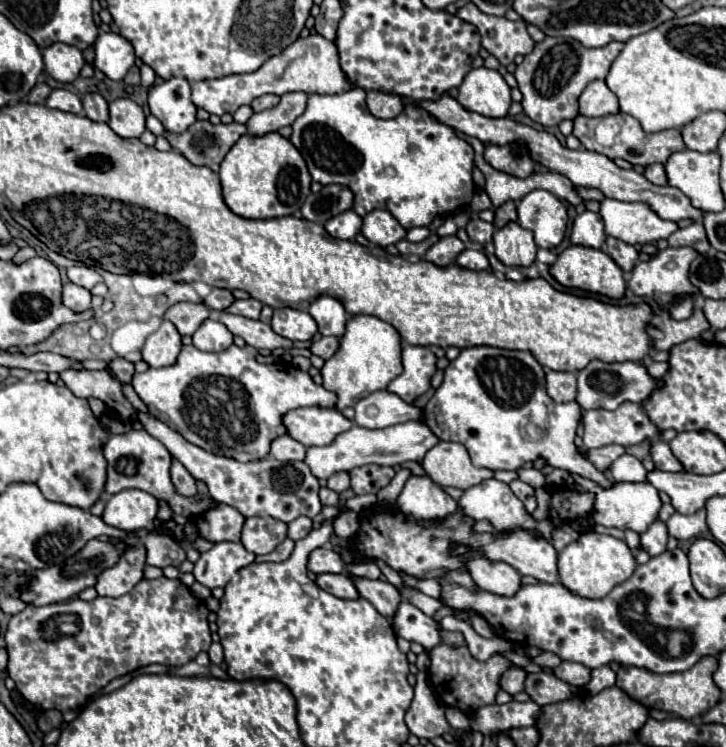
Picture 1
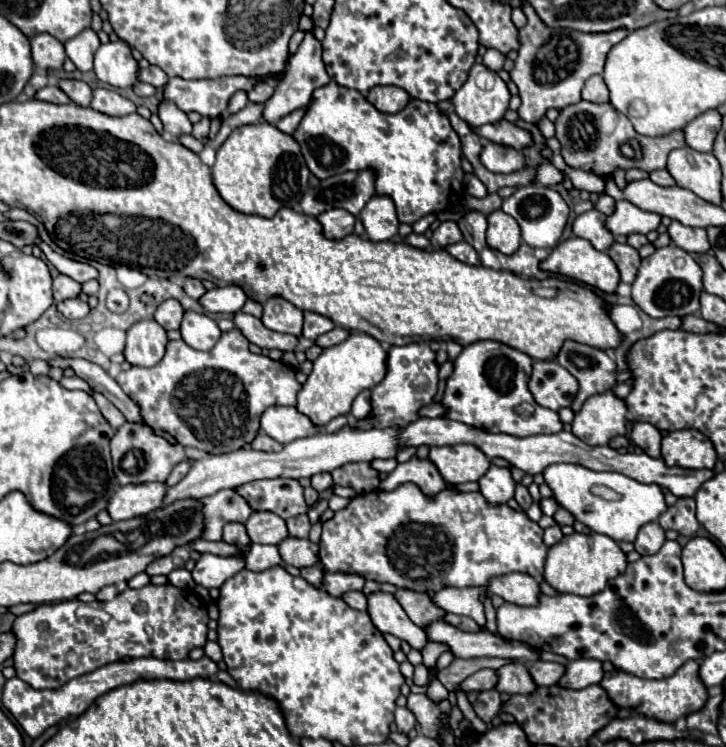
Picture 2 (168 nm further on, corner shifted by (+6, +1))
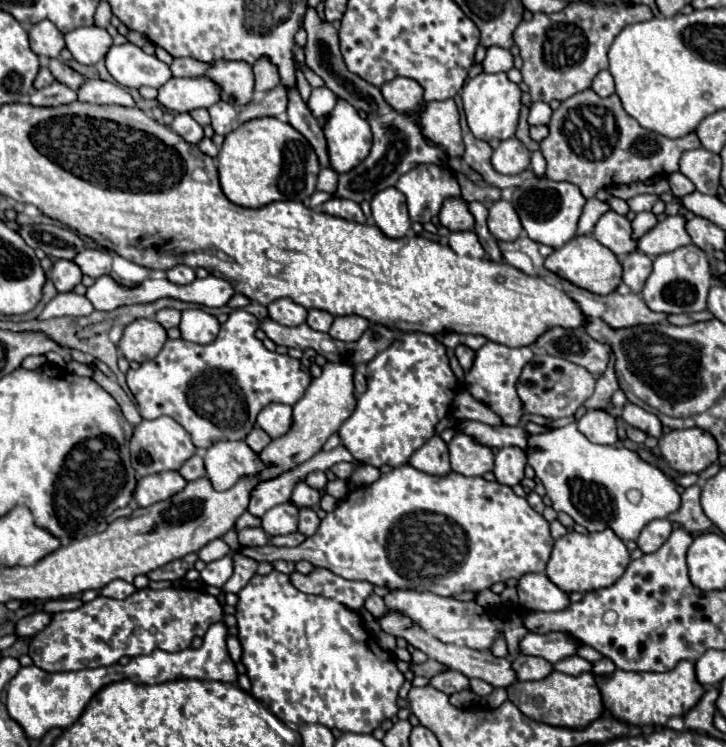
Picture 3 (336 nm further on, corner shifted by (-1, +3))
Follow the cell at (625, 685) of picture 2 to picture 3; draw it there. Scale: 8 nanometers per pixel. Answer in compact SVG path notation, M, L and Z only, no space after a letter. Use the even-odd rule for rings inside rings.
M679 662L673 670L667 672L627 672L615 670L609 676L595 676L595 682L601 690L603 704L611 714L627 726L665 726L673 716L685 716L703 696L703 686L695 678L693 662Z

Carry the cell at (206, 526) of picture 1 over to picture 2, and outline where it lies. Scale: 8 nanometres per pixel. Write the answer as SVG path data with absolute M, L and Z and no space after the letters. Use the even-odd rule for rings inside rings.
M228 522L224 526L224 542L234 544L234 546L246 546L250 544L250 538L246 534L246 528L238 522Z

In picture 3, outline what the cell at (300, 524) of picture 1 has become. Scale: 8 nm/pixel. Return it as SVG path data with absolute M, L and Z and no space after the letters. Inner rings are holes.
M311 508L299 510L299 532L305 536L313 536L319 528L319 518Z

